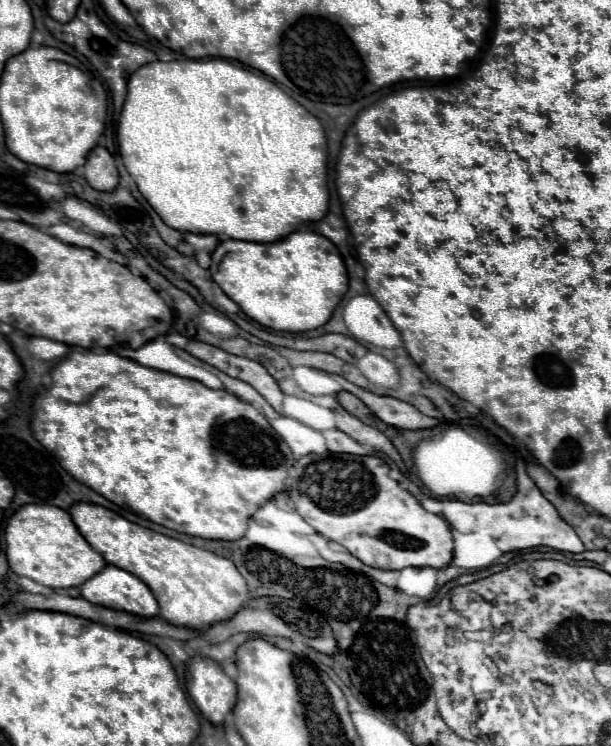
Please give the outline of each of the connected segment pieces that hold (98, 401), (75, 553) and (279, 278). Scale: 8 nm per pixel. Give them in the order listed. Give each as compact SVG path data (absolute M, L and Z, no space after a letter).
M97 348L72 351L65 359L61 359L61 363L53 369L51 377L53 377L53 385L43 395L39 395L33 405L35 415L33 415L31 425L33 425L33 433L35 433L37 441L41 441L41 445L47 451L51 451L57 457L57 461L61 463L61 467L69 475L73 475L77 481L95 489L97 493L101 493L105 499L113 501L115 505L119 505L119 507L127 505L135 513L143 515L145 519L165 525L169 529L175 529L179 533L187 533L187 535L195 535L195 537L203 537L203 539L223 539L223 541L241 539L247 531L249 517L253 517L253 513L265 501L269 501L275 493L283 491L289 469L295 463L295 457L293 457L291 449L287 447L287 443L275 433L275 429L269 425L269 421L251 403L243 403L239 397L235 397L229 391L209 389L195 379L187 379L187 377L165 373L165 371L157 371L151 367L143 367L143 365L135 363L133 359L117 355L114 350Z
M23 505L7 521L5 531L5 555L13 573L29 577L51 589L79 587L83 579L91 579L95 571L101 571L107 563L91 549L91 545L77 531L65 509L53 505Z
M295 231L283 241L256 243L242 240L229 240L231 251L224 255L219 267L213 273L213 281L231 295L247 317L261 323L263 327L275 331L301 333L321 327L329 321L333 309L347 293L347 269L339 255L339 249L323 235L313 231Z

